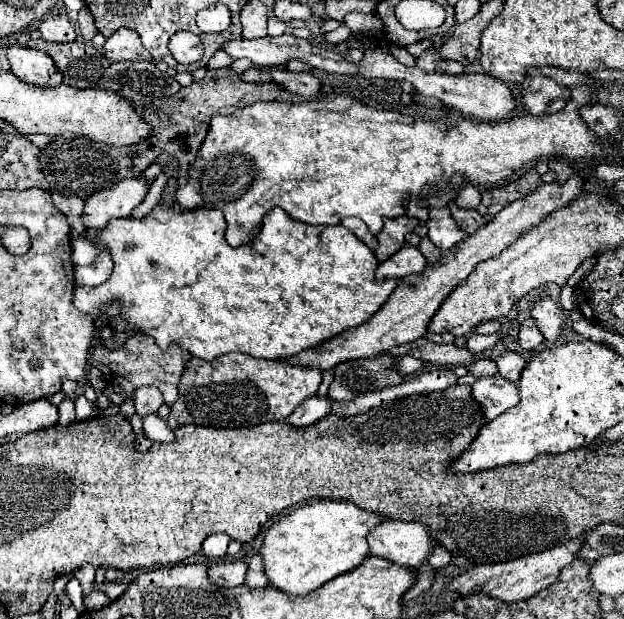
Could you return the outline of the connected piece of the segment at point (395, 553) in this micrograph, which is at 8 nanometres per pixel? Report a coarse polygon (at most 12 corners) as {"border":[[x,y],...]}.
{"border":[[385,520],[371,554],[421,568],[437,546],[421,522]]}

